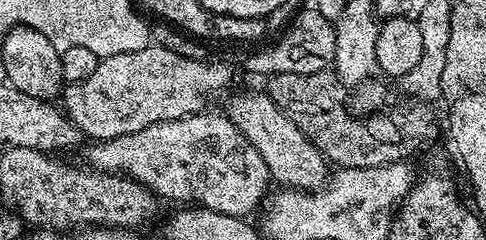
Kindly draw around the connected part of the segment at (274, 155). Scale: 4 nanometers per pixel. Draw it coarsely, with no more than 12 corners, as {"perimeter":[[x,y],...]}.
{"perimeter":[[268,93],[237,94],[229,119],[269,177],[320,190],[327,160]]}

